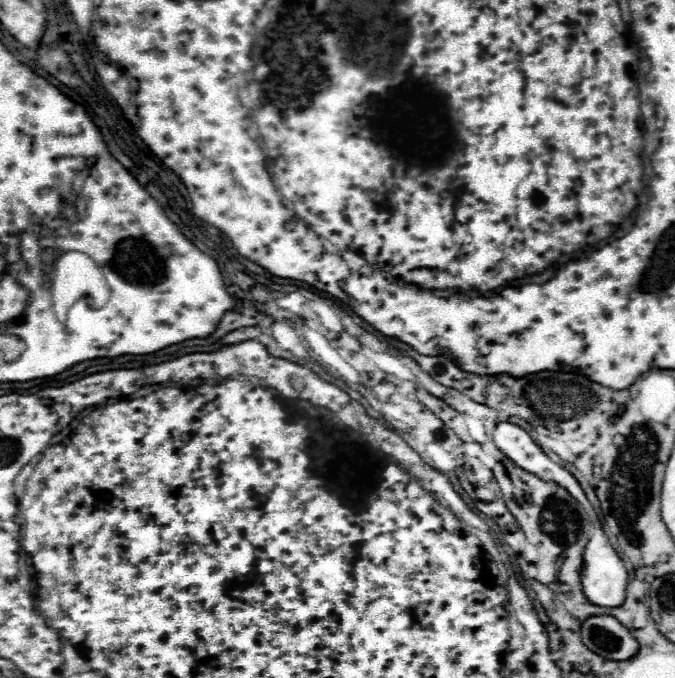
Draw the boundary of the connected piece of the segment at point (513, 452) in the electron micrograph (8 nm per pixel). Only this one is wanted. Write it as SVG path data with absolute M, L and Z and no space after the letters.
M500 422L494 432L494 444L508 456L516 466L526 472L532 472L544 482L556 482L566 488L584 508L588 514L594 514L592 504L586 500L578 480L560 464L552 462L540 446L530 438L530 434L510 422Z

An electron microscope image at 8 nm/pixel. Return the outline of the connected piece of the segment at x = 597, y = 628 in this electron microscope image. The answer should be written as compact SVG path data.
M590 616L582 622L582 642L586 648L590 648L594 654L606 658L606 660L628 660L638 654L640 644L634 638L634 634L622 626L614 616Z

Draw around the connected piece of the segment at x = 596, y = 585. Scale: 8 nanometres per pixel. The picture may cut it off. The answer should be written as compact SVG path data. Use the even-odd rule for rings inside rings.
M602 530L592 534L584 554L586 562L582 568L582 590L588 602L604 608L622 606L628 572Z

